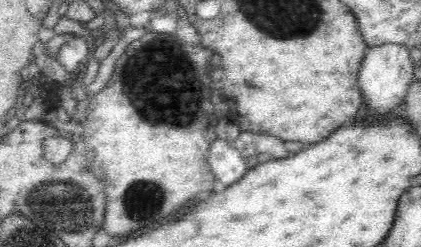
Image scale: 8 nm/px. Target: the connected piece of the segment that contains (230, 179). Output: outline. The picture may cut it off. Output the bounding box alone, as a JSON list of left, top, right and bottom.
[207,138,249,186]

